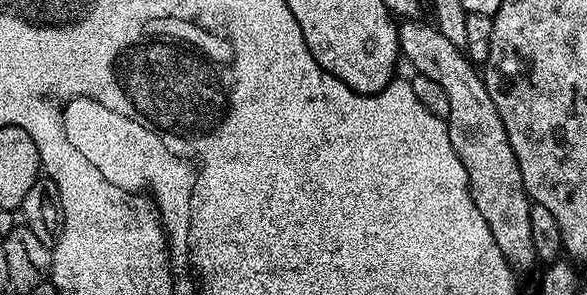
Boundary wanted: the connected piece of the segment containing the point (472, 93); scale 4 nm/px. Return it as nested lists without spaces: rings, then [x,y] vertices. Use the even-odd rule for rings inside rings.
[[[406,19],[398,25],[398,48],[401,56],[416,69],[419,76],[432,79],[444,87],[448,95],[448,115],[444,118],[452,147],[464,163],[464,171],[468,175],[470,194],[476,203],[476,211],[484,215],[484,223],[488,223],[488,231],[492,231],[492,239],[496,239],[496,247],[500,247],[500,255],[514,268],[515,274],[523,275],[536,265],[538,256],[532,247],[532,215],[530,197],[522,182],[522,172],[516,163],[516,155],[512,151],[512,143],[508,143],[508,131],[504,131],[504,123],[500,119],[500,111],[496,111],[496,103],[492,103],[492,95],[488,95],[483,74],[468,58],[465,52],[453,45],[449,39],[431,24],[420,23],[418,19]]]

